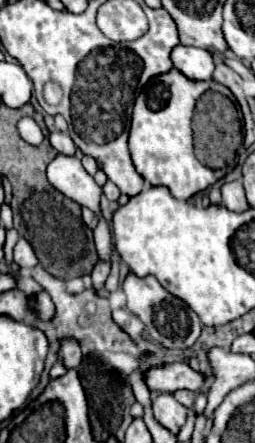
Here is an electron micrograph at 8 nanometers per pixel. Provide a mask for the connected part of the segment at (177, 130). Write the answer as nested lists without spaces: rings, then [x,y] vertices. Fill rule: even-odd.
[[[172,68],[170,72],[152,78],[144,86],[132,110],[128,144],[136,172],[152,186],[166,186],[170,194],[180,200],[188,200],[196,192],[206,190],[228,172],[227,169],[208,168],[200,164],[194,156],[192,117],[198,96],[206,90],[220,92],[236,102],[233,94],[224,85],[214,80],[188,80],[178,68]]]

